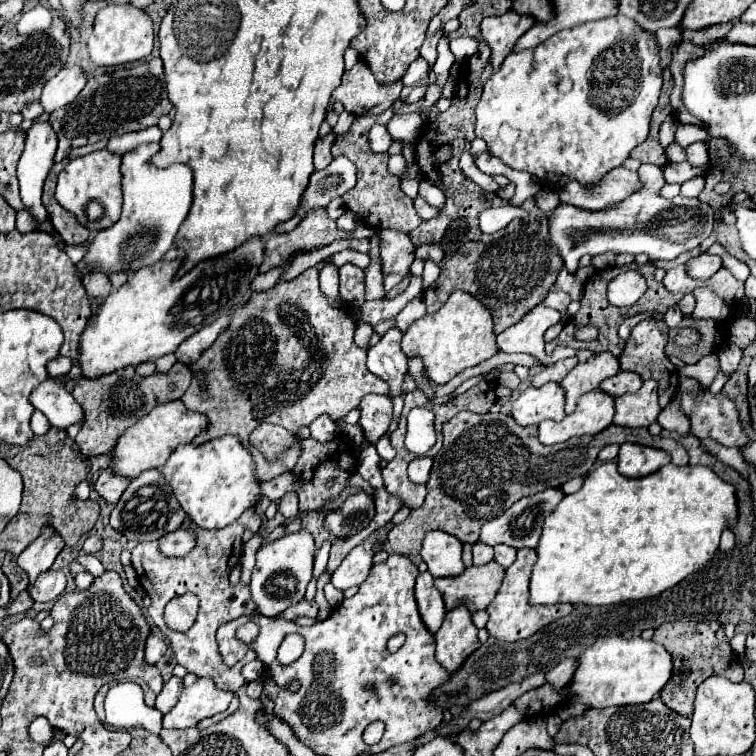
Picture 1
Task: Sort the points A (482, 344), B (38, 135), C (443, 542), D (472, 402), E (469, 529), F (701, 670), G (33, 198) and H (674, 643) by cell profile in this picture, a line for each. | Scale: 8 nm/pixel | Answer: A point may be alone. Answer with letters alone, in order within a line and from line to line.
A
B G
C
D
E
F H

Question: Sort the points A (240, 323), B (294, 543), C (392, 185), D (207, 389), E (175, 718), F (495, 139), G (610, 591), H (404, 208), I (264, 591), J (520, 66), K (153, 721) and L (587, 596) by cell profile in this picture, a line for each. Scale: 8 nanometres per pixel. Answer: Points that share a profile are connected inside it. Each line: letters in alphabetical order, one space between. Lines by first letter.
A D
B I
C H
E
F J
G L
K

